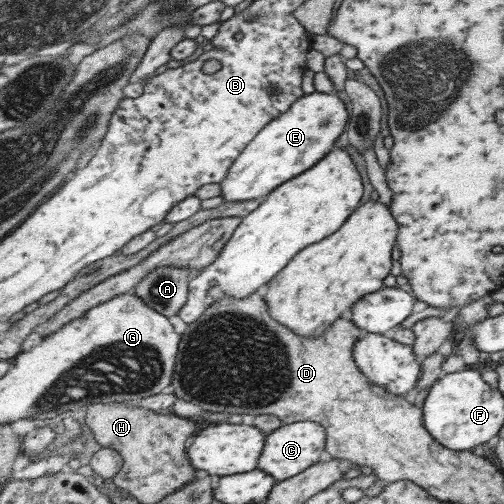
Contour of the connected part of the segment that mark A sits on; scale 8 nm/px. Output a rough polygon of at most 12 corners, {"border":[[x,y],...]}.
{"border":[[159,266],[134,290],[171,318],[186,306],[193,272]]}

